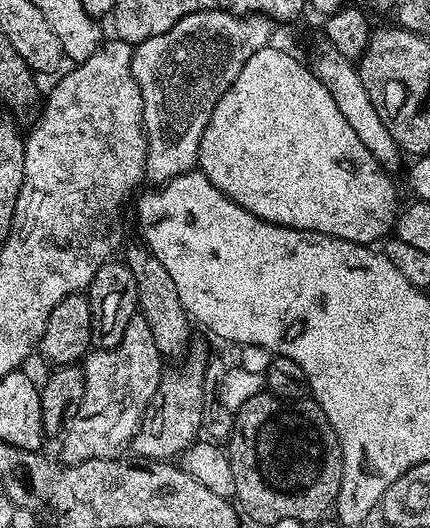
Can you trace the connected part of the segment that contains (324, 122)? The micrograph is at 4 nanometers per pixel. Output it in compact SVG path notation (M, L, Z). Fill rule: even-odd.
M268 46L257 50L253 54L253 58L249 58L249 62L245 62L245 66L241 70L241 74L237 74L233 86L229 86L227 93L217 102L217 106L209 118L209 126L205 126L205 134L199 143L198 171L204 172L209 178L209 182L213 182L213 186L217 186L217 190L224 192L230 200L237 202L237 206L249 210L249 214L253 214L259 220L289 226L297 230L309 230L345 238L354 244L374 245L376 243L374 240L381 239L380 241L382 241L394 229L395 217L401 211L399 192L395 189L394 178L391 177L394 175L384 168L380 160L373 158L369 146L365 146L365 142L361 142L361 138L357 138L353 126L349 126L349 122L345 122L345 114L341 114L341 110L337 110L337 102L333 102L333 94L329 94L329 90L315 77L314 71L308 65L306 68L301 61L294 60L294 58L295 56L290 52L282 52Z

